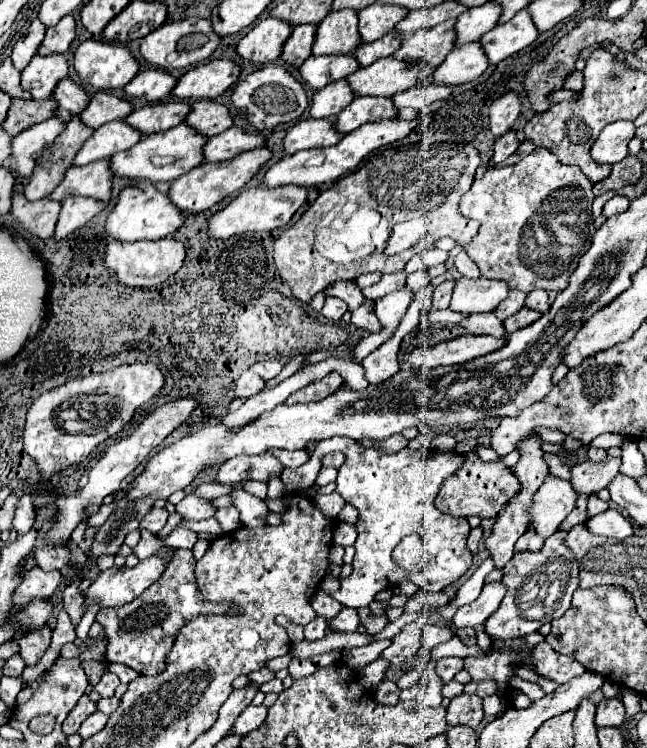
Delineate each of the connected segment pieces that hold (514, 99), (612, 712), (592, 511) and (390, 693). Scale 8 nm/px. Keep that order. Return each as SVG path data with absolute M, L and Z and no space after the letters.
M514 92L496 98L490 106L490 132L496 138L500 138L504 132L512 128L518 114L520 114L520 100Z
M602 700L598 704L598 714L596 714L596 726L606 728L606 726L620 726L624 720L624 704L622 700Z
M590 496L590 498L588 498L588 516L590 516L590 518L596 516L596 514L600 514L600 512L604 512L604 510L608 510L608 508L610 508L608 502L600 500L598 496Z
M382 680L380 686L374 692L374 698L378 698L380 704L396 704L398 702L398 694L400 694L400 688L396 686L396 682Z

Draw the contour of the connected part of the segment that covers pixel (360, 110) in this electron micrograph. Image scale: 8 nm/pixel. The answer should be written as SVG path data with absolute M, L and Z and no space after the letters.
M356 96L352 100L352 104L338 114L336 128L342 134L348 134L366 122L378 122L384 118L394 118L396 114L398 114L398 108L394 106L392 98Z

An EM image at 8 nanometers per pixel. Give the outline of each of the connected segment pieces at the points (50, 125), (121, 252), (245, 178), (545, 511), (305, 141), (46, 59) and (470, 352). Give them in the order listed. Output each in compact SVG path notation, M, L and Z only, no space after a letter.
M50 118L46 122L32 126L32 128L26 128L18 136L14 136L12 158L16 164L16 172L20 176L30 178L38 156L46 148L52 146L52 142L62 134L64 128L66 128L66 124L60 118Z
M162 238L156 242L110 242L106 248L106 266L116 272L118 280L126 286L138 286L138 288L150 288L160 286L166 278L174 276L186 256L186 248L182 242L174 238Z
M264 146L264 148L256 148L256 150L248 150L244 154L238 154L236 158L232 160L226 160L226 162L204 162L200 164L198 168L190 170L188 174L180 176L172 188L170 188L170 200L186 212L190 214L198 214L198 212L204 212L208 208L212 208L214 204L222 202L224 198L228 198L230 194L238 192L244 184L248 184L256 172L272 158L272 152Z
M548 474L544 484L534 494L534 502L530 506L530 516L534 520L532 526L538 530L538 534L544 538L552 536L560 528L562 520L572 512L576 498L578 496L570 482Z
M306 118L300 120L284 138L286 154L296 154L298 150L334 146L342 140L342 134L336 132L334 122L326 118Z
M36 54L32 62L22 70L22 88L28 90L32 98L50 98L56 84L66 76L68 62L62 54Z
M460 336L450 342L442 342L430 350L412 350L406 352L406 362L420 368L434 368L434 366L446 366L446 364L462 364L468 360L474 360L478 356L486 356L488 352L496 352L506 344L504 338L494 336Z

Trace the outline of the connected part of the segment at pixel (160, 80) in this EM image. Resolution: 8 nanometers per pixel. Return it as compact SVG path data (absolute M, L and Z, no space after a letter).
M150 68L144 72L138 72L136 78L124 88L124 92L132 98L144 98L148 102L160 102L166 100L176 86L176 78L158 68Z

